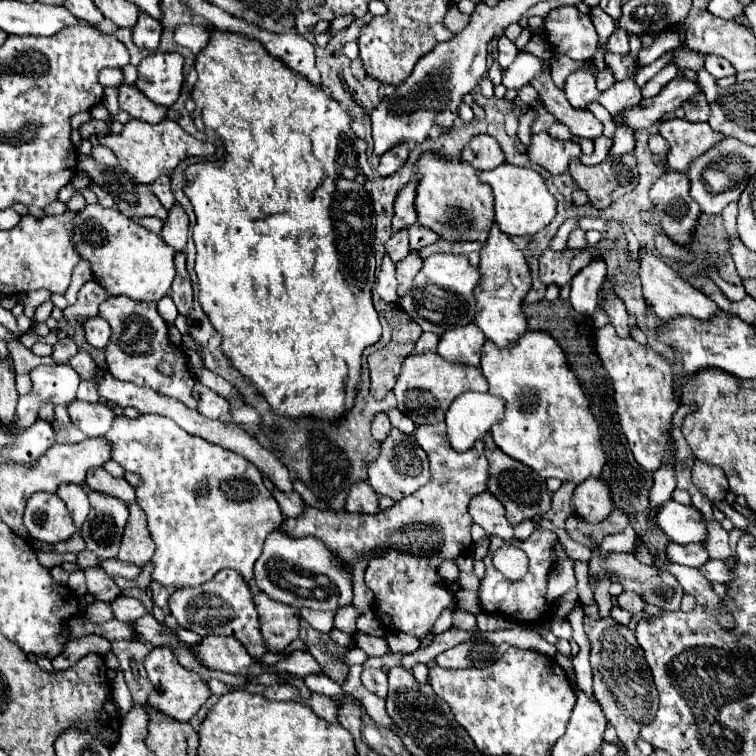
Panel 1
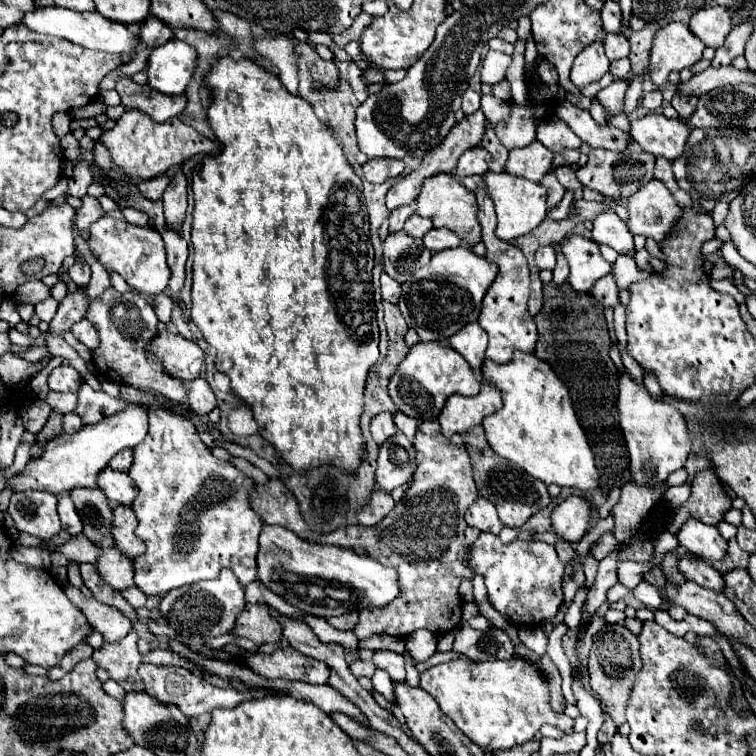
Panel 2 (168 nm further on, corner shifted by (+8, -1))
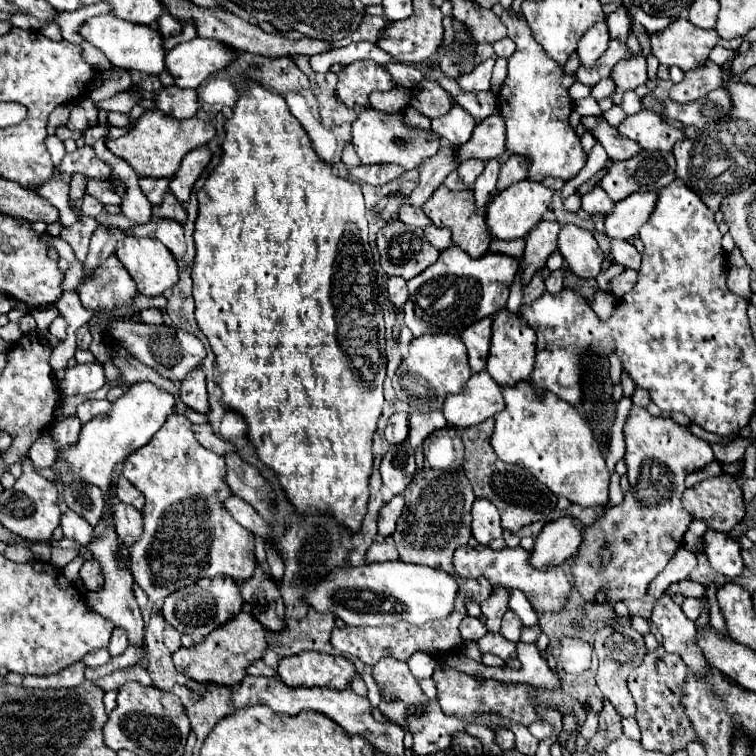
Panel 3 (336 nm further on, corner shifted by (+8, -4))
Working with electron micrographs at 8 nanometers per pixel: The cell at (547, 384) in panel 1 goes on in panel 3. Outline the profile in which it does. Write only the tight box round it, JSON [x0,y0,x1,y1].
[491,381,609,507]

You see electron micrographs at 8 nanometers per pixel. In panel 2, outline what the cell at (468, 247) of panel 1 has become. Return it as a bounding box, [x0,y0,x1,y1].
[423,228,461,252]

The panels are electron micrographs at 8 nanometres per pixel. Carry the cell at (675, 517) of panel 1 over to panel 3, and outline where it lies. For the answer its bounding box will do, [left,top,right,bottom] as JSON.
[703,531,743,577]

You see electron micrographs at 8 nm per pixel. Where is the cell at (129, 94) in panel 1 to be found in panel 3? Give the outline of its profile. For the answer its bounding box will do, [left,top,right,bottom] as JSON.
[155,87,197,119]

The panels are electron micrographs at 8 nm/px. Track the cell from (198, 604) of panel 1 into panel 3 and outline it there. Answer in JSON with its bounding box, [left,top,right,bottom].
[161,575,243,641]

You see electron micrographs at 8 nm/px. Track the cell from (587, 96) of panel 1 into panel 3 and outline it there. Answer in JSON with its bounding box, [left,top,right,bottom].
[577,23,609,69]

